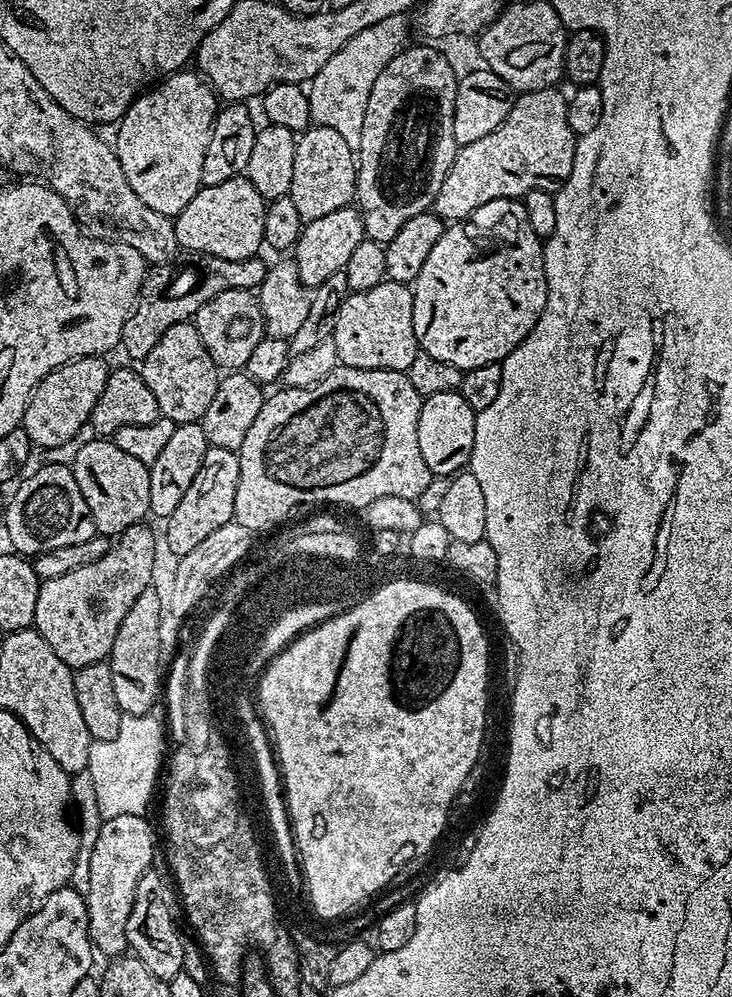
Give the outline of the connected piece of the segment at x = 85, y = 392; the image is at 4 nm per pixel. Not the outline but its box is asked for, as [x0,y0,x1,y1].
[22,356,110,449]

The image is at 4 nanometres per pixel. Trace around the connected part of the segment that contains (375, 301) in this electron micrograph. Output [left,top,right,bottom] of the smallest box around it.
[332,282,418,373]

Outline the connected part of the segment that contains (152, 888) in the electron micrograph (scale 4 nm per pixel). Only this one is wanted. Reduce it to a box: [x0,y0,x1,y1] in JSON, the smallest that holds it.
[126,870,186,981]

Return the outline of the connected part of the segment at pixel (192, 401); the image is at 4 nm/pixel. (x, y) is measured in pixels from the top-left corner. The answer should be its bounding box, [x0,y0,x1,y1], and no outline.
[138,322,221,424]

